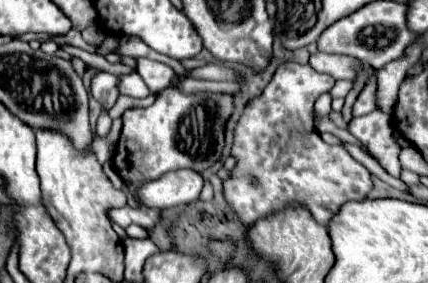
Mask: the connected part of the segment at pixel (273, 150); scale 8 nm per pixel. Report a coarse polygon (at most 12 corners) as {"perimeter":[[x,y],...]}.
{"perimeter":[[283,63],[245,105],[223,181],[243,225],[291,203],[327,225],[371,191],[325,143],[331,75]]}

